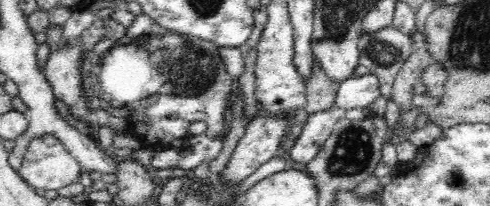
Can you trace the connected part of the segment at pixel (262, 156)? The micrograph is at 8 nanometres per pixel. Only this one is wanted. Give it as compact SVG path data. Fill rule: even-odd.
M266 114L254 117L226 164L225 174L243 183L261 165L281 155L281 137L286 133L287 117Z

